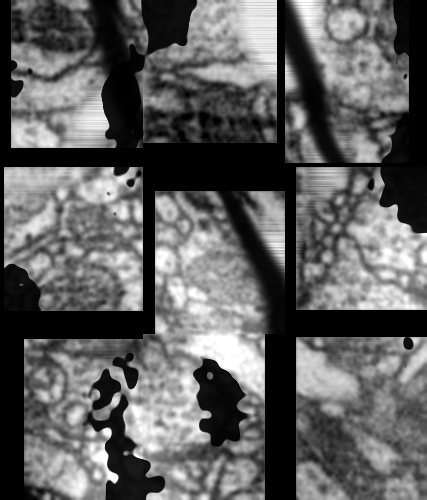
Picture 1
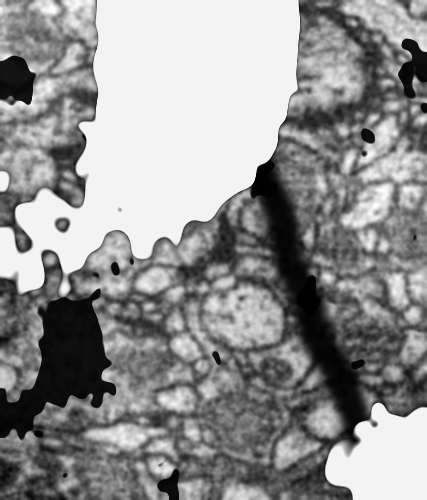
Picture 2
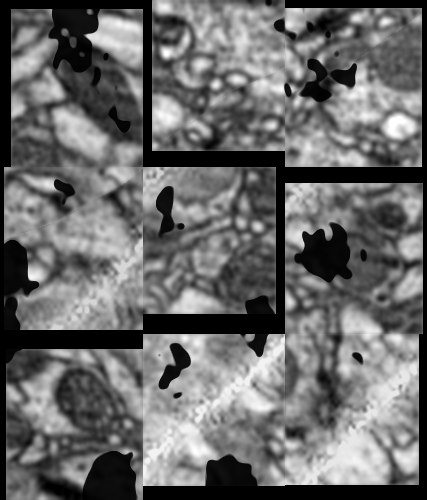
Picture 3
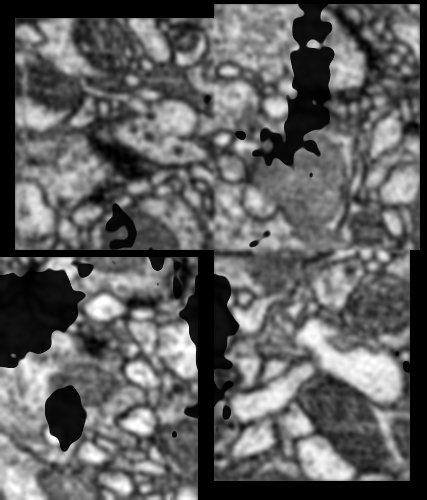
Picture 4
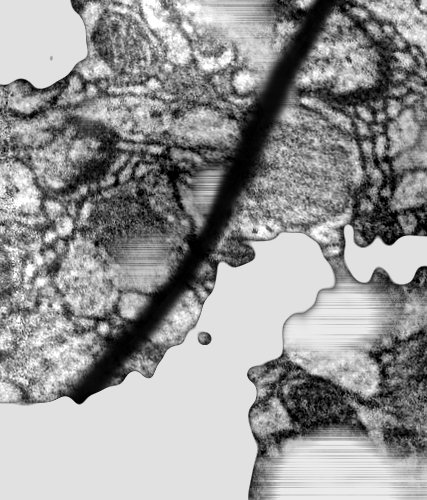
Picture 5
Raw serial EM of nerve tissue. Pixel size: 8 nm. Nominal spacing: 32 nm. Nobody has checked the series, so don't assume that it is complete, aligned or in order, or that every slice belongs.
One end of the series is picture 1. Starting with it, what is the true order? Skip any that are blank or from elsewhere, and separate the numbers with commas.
1, 2, 5, 3, 4

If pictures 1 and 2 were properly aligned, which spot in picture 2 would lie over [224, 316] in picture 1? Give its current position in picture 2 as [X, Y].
[229, 461]

